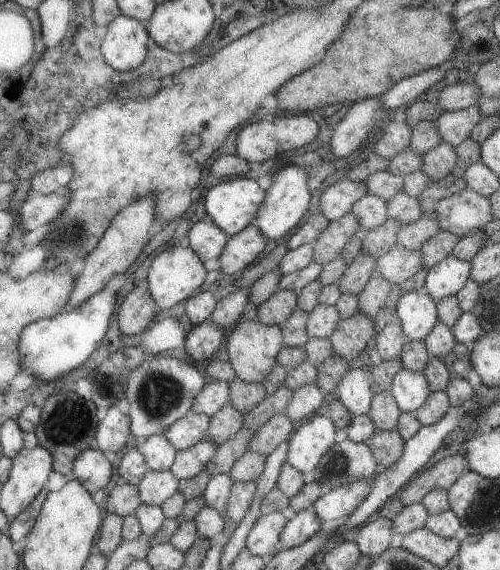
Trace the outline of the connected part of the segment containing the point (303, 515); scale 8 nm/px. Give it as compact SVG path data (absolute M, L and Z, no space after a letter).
M311 507L299 511L285 523L277 539L277 546L283 549L299 546L312 534L315 534L320 526L321 523Z

